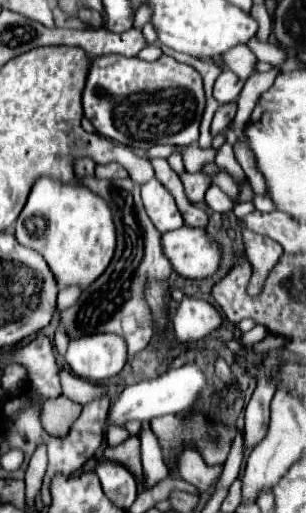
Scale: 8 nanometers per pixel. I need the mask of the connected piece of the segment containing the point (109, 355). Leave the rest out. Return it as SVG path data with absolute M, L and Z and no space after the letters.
M117 334L81 336L69 342L65 360L73 374L89 382L103 382L117 376L125 366L127 346Z

